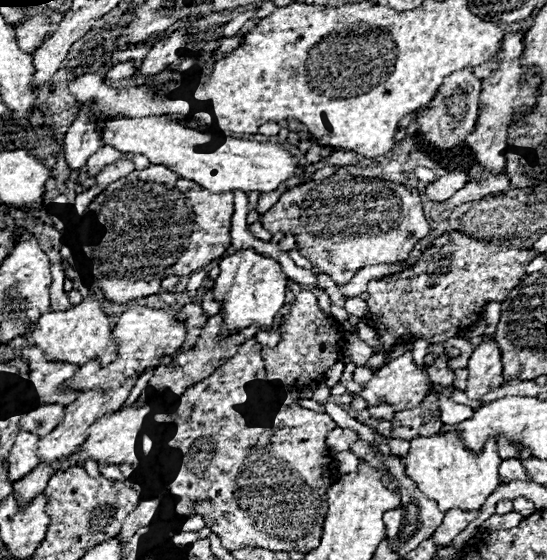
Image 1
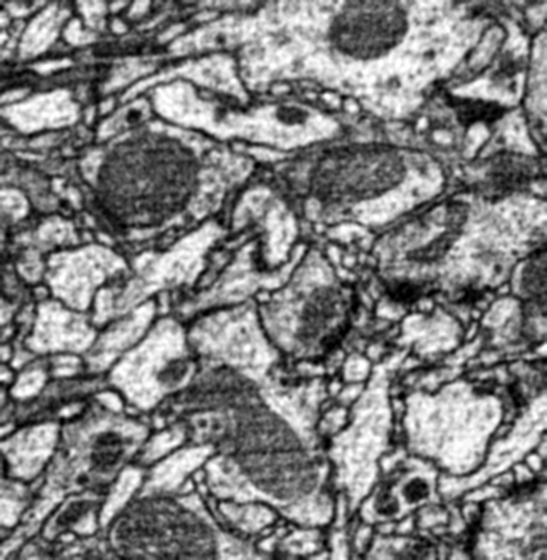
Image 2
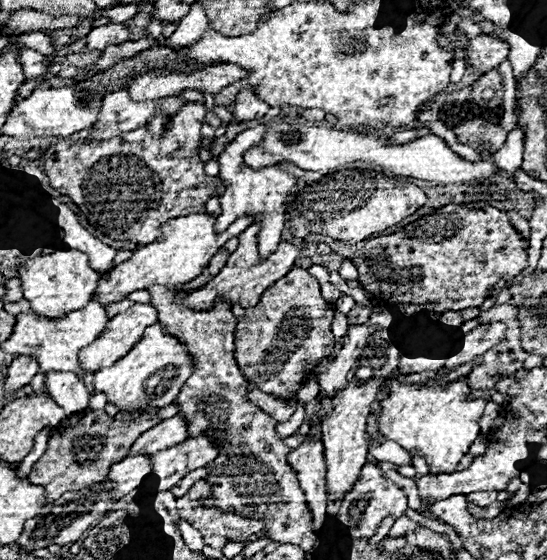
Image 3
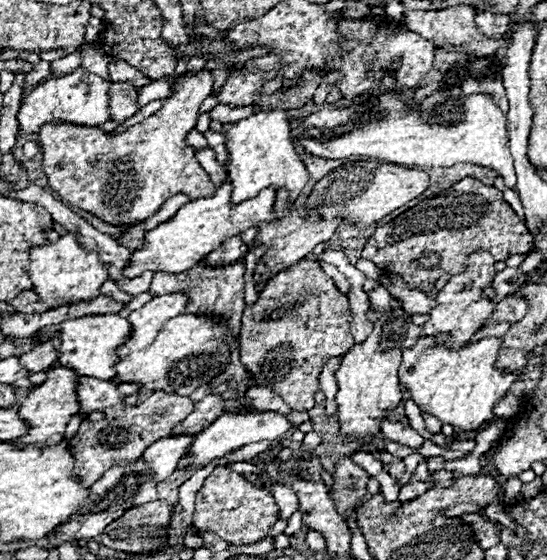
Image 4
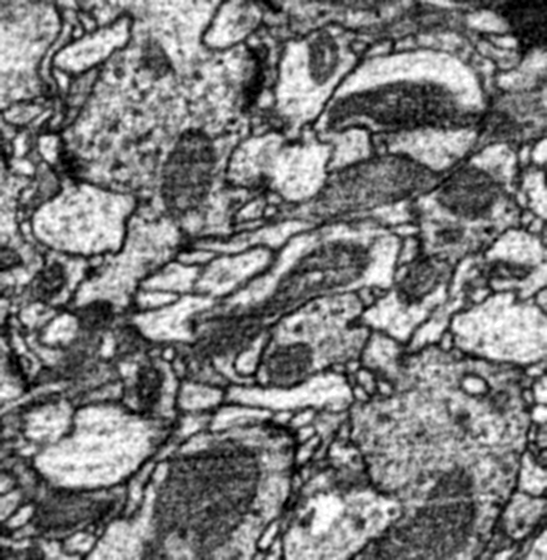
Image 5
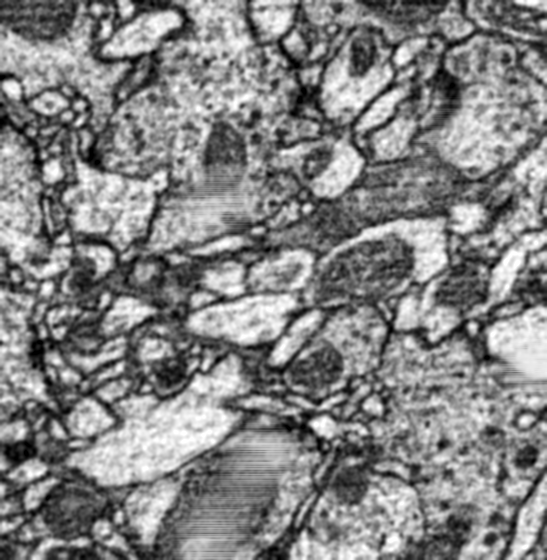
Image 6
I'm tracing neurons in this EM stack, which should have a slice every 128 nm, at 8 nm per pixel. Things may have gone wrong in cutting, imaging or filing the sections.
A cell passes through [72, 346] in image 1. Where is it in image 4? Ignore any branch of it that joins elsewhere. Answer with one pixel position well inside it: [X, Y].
[61, 273]

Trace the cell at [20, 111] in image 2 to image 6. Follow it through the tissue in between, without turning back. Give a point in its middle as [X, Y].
[143, 36]

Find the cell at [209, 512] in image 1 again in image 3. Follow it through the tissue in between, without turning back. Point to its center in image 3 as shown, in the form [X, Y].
[252, 477]

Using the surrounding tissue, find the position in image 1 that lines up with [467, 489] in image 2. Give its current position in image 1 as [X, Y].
[472, 519]

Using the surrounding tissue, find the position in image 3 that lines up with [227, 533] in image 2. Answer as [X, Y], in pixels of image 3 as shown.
[199, 550]

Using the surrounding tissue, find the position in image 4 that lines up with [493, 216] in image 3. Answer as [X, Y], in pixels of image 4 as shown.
[497, 200]

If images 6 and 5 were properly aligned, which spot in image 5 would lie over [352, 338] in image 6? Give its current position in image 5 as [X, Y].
[328, 326]

